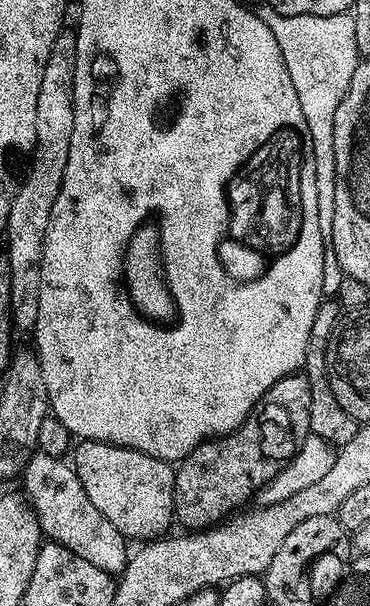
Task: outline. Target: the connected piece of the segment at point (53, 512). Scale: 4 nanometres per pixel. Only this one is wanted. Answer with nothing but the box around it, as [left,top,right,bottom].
[23,453,130,576]

